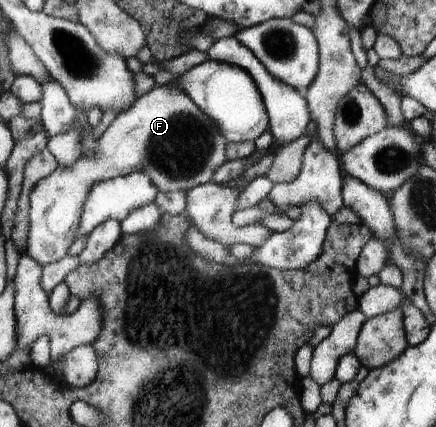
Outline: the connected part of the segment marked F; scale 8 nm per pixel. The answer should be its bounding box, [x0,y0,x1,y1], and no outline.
[27,81,231,267]

